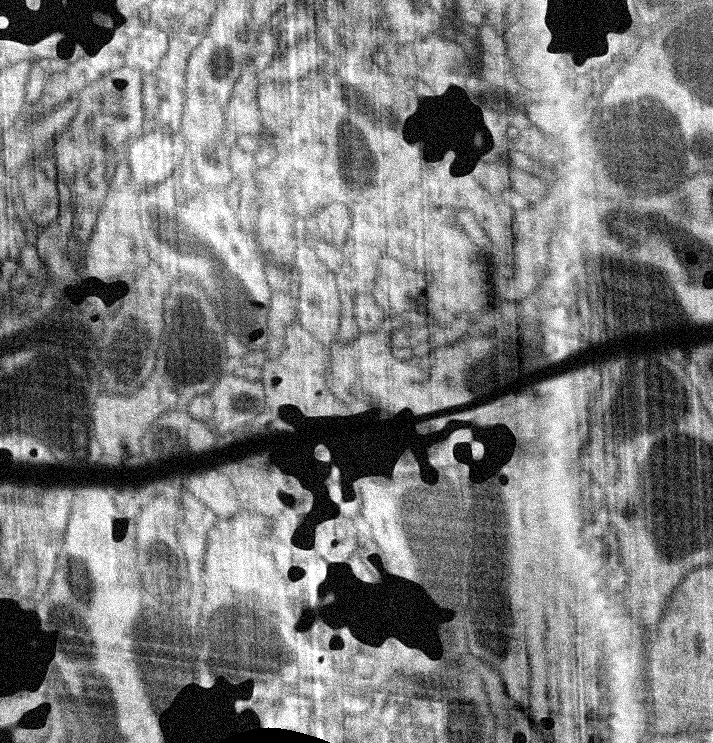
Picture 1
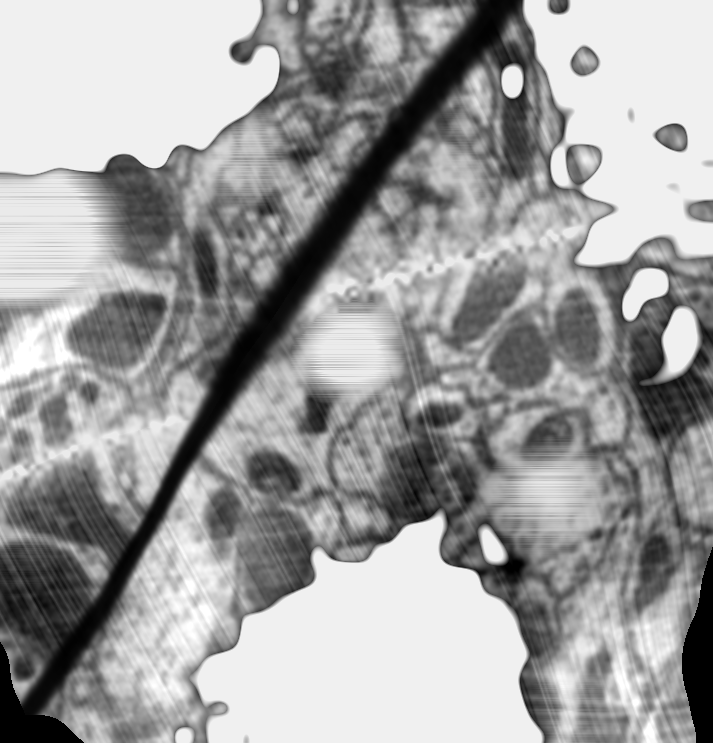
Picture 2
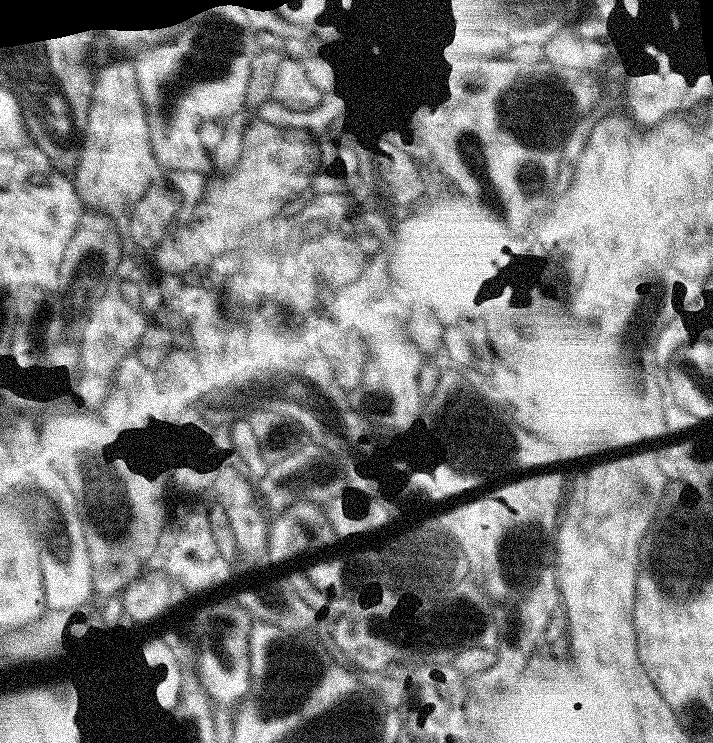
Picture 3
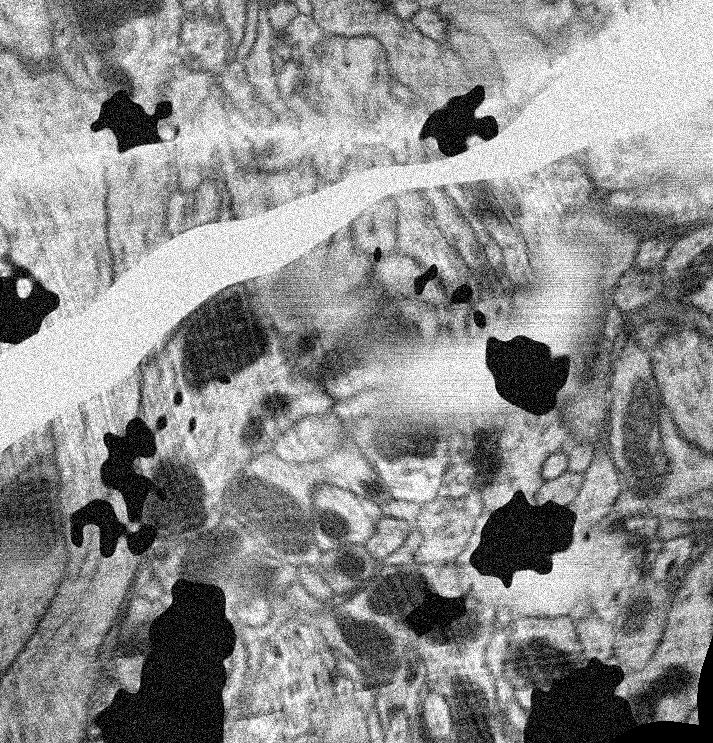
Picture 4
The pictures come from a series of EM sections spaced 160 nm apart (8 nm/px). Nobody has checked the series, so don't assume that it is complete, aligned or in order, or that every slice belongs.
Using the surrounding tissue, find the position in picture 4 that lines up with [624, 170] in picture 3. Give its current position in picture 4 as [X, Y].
[19, 59]

